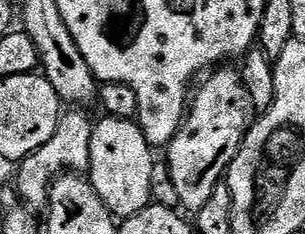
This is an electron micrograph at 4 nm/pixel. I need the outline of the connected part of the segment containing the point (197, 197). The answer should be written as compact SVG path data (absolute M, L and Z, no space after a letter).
M218 67L210 76L213 77L201 89L196 89L188 105L187 115L181 122L181 129L167 145L171 181L175 184L180 207L189 214L203 210L215 186L226 179L229 164L235 154L239 154L241 143L245 141L245 136L255 120L251 98L236 67Z

